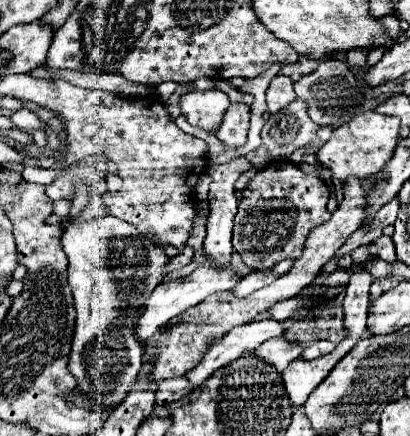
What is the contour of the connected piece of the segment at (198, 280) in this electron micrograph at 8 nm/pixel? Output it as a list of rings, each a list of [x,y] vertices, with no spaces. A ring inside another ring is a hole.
[[[199,266],[191,276],[187,278],[179,278],[179,280],[173,280],[173,282],[163,282],[159,284],[149,300],[145,302],[145,310],[143,314],[139,316],[137,320],[137,326],[135,326],[135,336],[137,340],[143,344],[147,342],[159,328],[167,326],[167,322],[179,314],[183,314],[187,308],[191,306],[197,306],[201,300],[205,300],[207,296],[215,294],[215,292],[221,292],[221,290],[231,290],[235,286],[235,282],[239,282],[241,278],[235,274],[235,270],[231,270],[231,266],[227,268],[205,268],[205,266]]]

